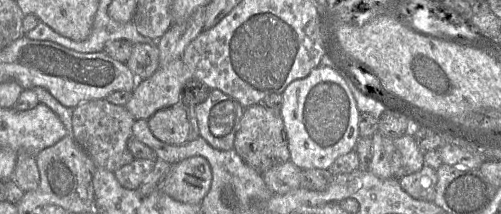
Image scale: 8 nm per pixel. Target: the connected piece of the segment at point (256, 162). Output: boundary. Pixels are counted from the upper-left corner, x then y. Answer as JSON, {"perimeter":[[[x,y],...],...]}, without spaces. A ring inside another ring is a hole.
{"perimeter":[[[262,103],[246,108],[235,135],[233,149],[247,165],[261,175],[271,167],[289,161],[286,132],[279,111],[273,111]]]}

